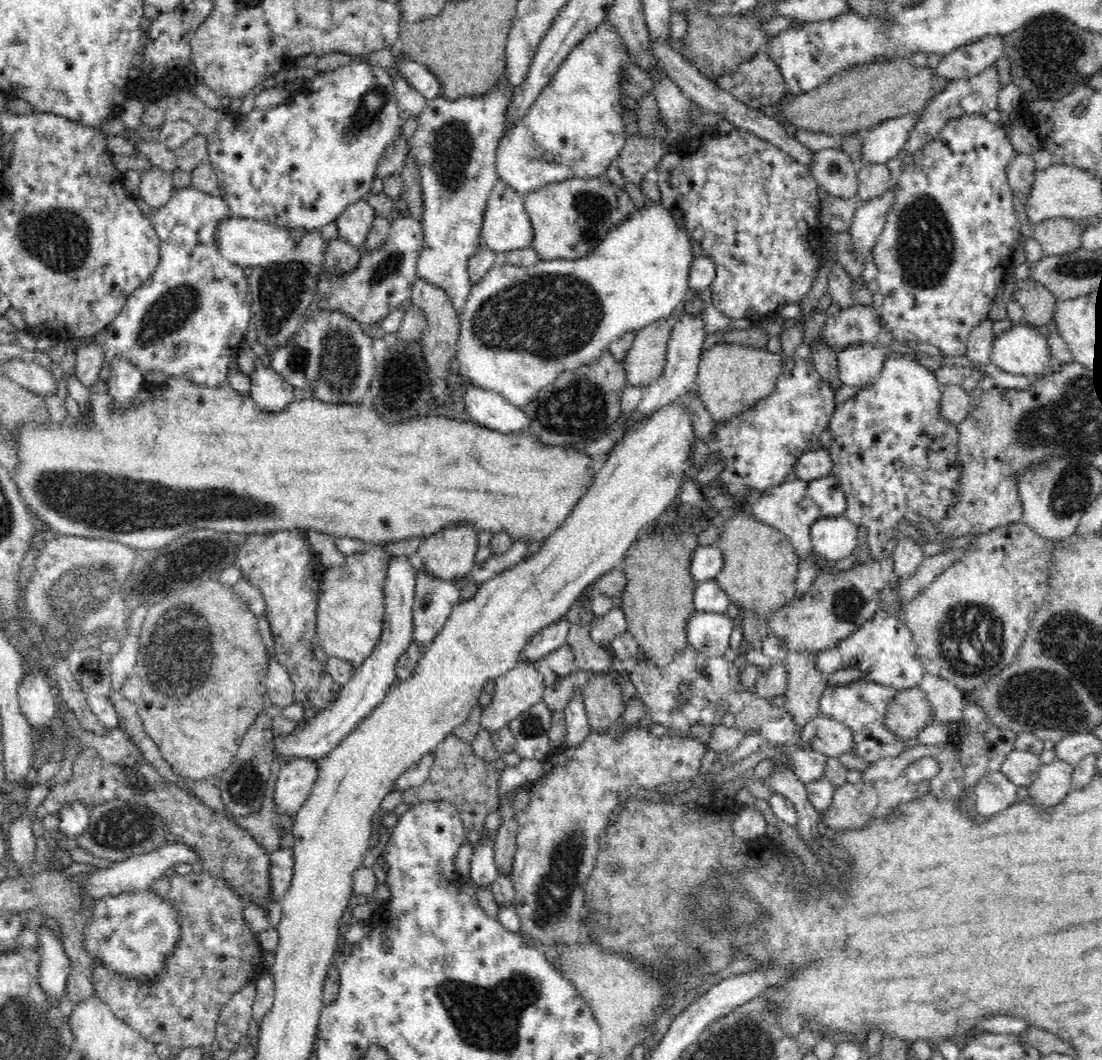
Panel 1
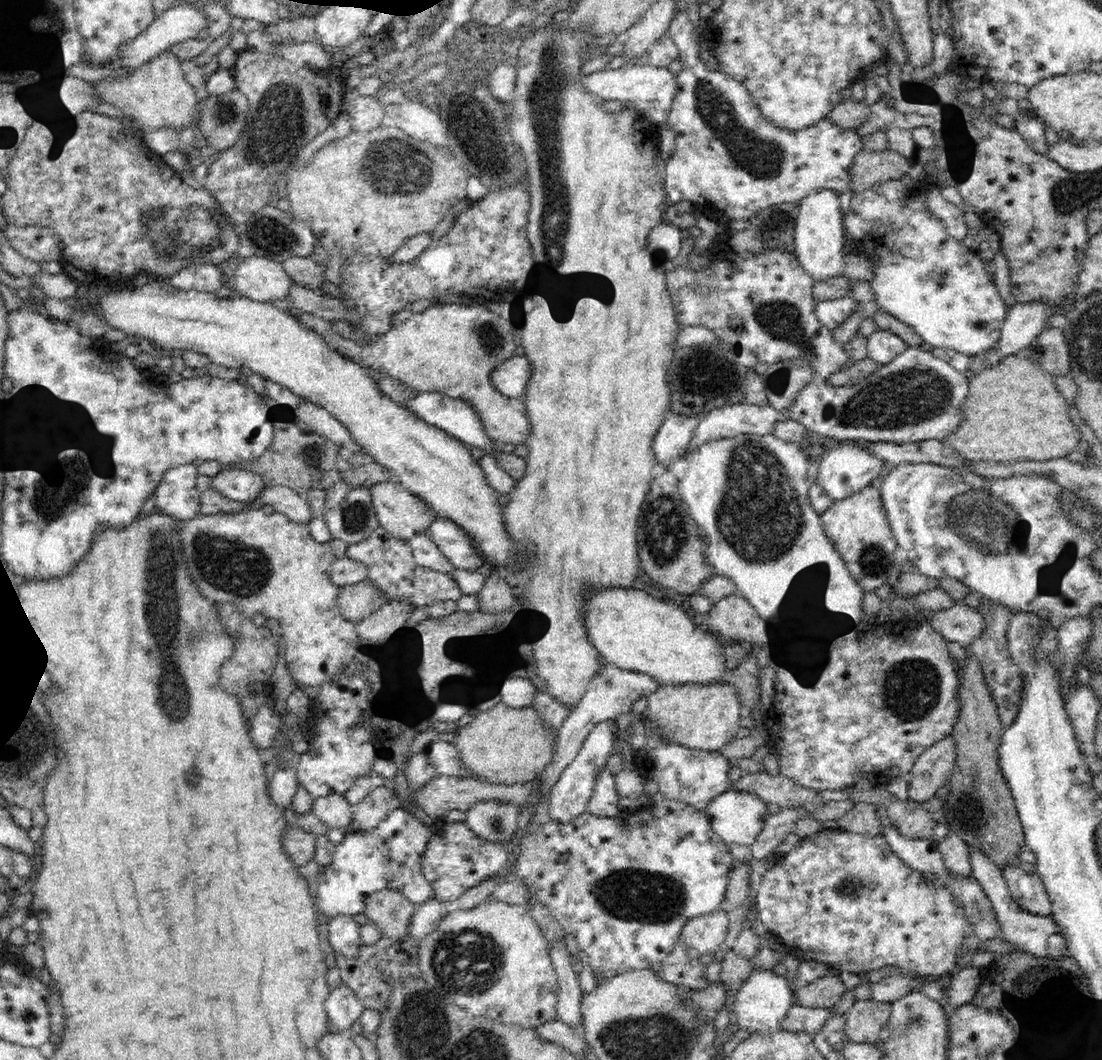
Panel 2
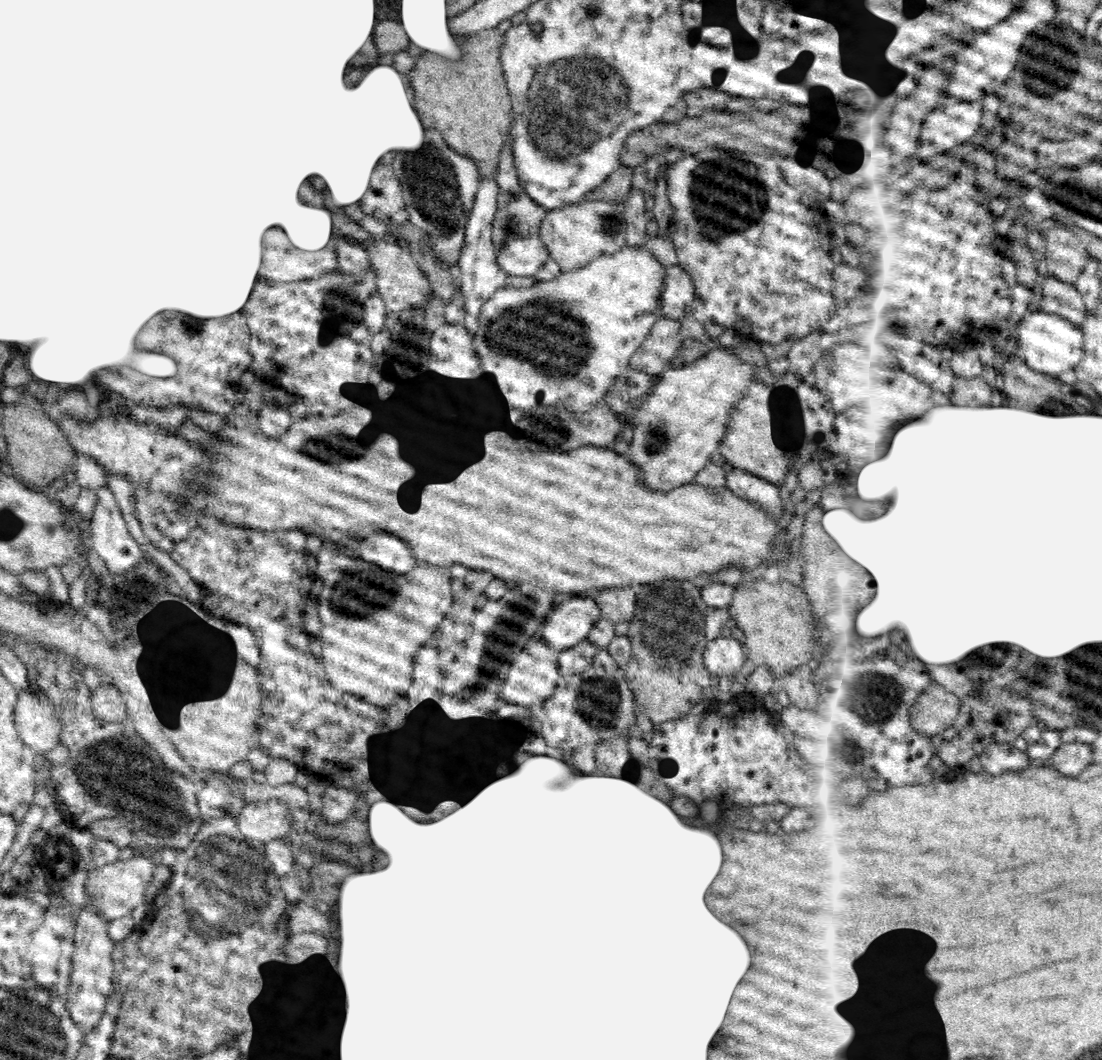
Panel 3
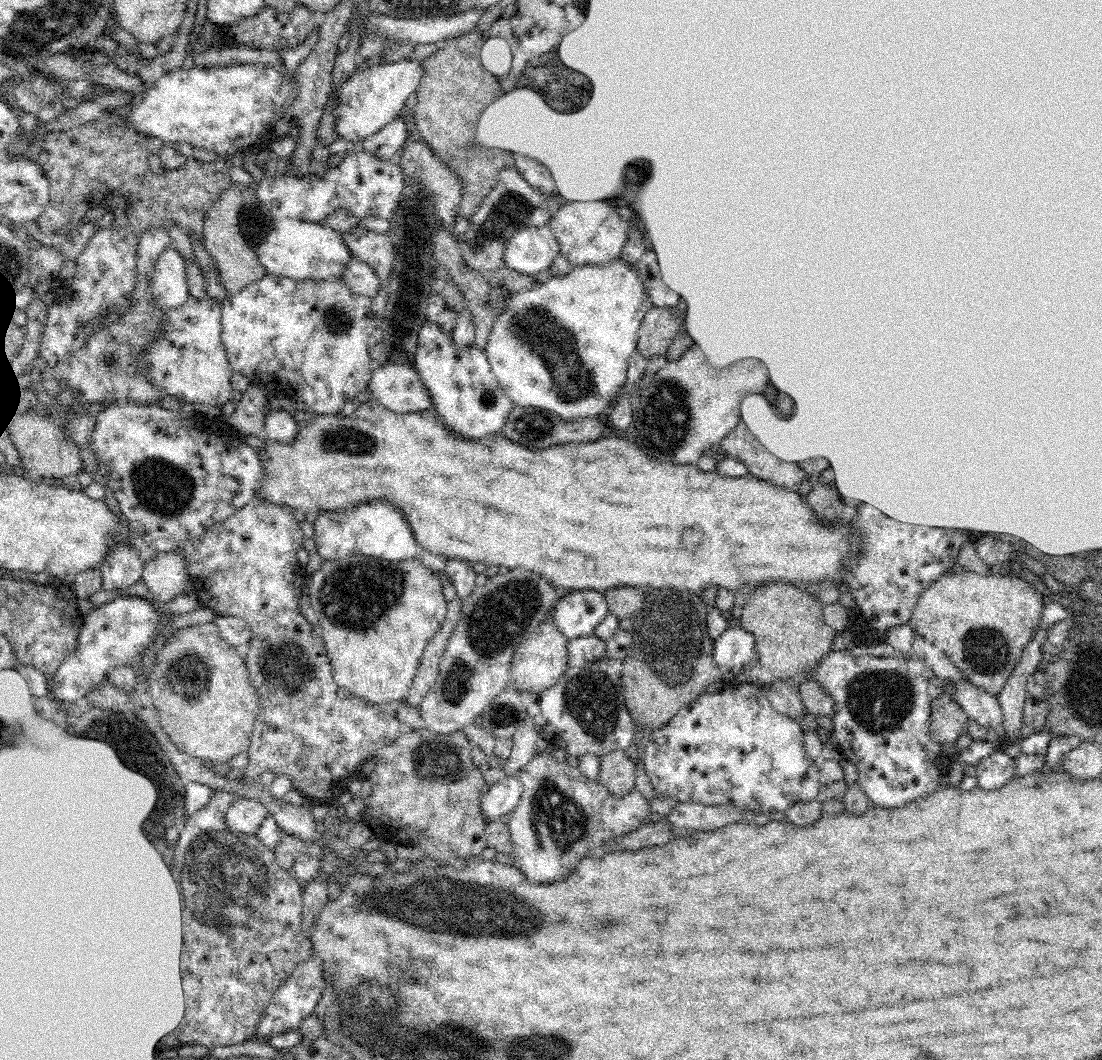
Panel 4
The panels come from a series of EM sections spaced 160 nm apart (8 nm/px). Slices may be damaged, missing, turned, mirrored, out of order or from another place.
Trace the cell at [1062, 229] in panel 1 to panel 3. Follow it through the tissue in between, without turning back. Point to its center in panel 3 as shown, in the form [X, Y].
[1067, 257]

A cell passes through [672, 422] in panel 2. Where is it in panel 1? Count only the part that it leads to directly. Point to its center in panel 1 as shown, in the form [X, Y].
[491, 410]

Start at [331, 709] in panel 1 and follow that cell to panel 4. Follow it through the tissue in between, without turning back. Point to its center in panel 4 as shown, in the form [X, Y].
[376, 529]

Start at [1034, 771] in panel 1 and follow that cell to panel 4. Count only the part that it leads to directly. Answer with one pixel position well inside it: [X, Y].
[997, 770]

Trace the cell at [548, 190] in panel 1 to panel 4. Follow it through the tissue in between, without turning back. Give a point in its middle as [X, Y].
[590, 232]

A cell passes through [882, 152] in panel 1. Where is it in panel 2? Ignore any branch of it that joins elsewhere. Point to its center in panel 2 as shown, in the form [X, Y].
[1041, 937]

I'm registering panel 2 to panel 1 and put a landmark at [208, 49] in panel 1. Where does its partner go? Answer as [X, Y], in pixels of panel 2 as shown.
[1009, 156]

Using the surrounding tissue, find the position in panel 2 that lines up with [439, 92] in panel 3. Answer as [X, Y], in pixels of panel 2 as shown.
[989, 389]

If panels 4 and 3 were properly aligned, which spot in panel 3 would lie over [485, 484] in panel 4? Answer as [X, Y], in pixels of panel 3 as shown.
[485, 492]

